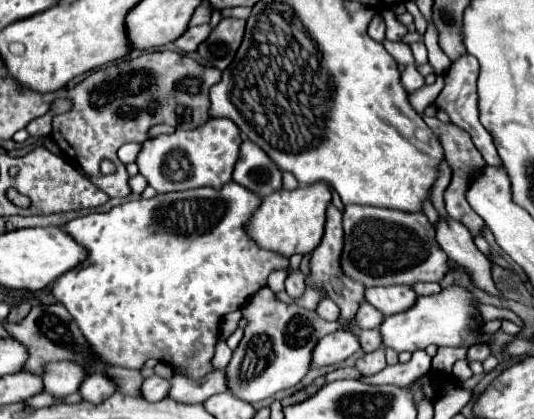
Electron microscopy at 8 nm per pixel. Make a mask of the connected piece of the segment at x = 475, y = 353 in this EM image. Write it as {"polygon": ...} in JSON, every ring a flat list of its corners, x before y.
{"polygon":[[474,345,474,347,468,349,466,361,468,361,468,363,472,363,472,361,480,361,480,363,482,363,486,357,490,357,490,347,488,347,488,345,486,345,486,347,484,347,484,345]]}

